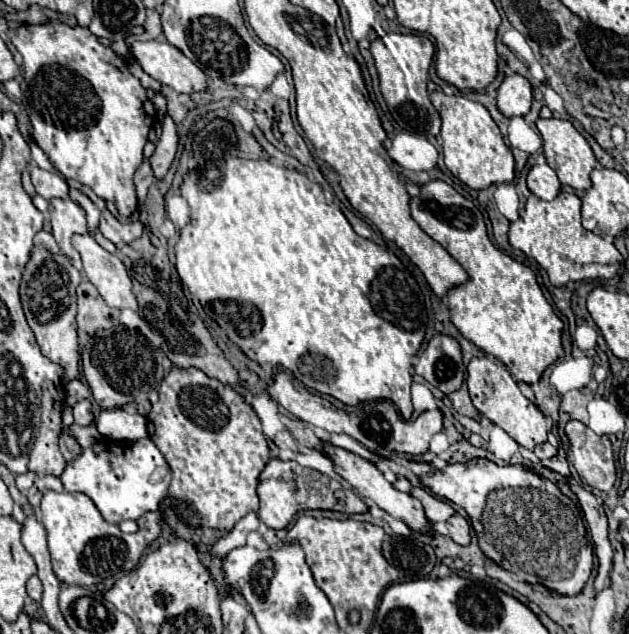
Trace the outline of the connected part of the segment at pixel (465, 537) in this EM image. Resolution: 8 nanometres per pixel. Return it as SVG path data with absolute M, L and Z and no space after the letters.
M454 514L448 522L446 522L446 526L448 526L448 536L456 542L456 544L460 544L460 546L468 546L470 544L470 524L466 518L462 518L460 514Z

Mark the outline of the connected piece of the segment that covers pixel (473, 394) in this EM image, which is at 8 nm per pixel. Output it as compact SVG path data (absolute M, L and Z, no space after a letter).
M490 356L484 358L472 358L468 364L468 390L474 406L482 412L482 416L490 418L494 424L504 428L520 446L534 450L534 446L548 440L548 426L544 414L538 410L536 404L532 404L518 388L516 380L510 376L510 372L504 368L504 364L496 362Z

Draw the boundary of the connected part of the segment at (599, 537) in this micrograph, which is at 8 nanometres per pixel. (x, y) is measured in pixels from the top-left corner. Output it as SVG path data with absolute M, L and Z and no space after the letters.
M570 484L572 492L578 496L578 504L584 510L584 516L588 520L588 528L590 528L590 536L596 548L596 556L598 556L598 578L594 582L596 592L604 586L604 578L610 574L612 570L612 546L608 540L608 522L606 522L606 514L602 504L594 498L592 492L584 490L578 484Z

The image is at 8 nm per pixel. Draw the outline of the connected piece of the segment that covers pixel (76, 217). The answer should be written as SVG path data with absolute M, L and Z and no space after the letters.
M54 198L50 200L50 224L52 224L52 234L60 246L60 250L74 262L74 266L82 272L82 260L80 254L74 250L74 246L70 244L74 234L86 234L88 226L86 226L86 214L84 210L72 202L72 200L62 200L62 198Z

